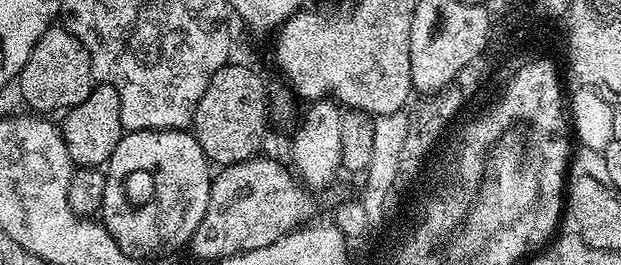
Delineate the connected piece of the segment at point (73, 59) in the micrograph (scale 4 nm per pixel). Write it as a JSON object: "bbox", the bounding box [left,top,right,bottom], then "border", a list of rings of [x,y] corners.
{"bbox":[17,26,96,114],"border":[[[62,26],[49,27],[45,34],[41,34],[41,38],[37,38],[17,77],[19,92],[24,102],[31,107],[28,109],[35,114],[63,114],[69,108],[81,106],[81,102],[89,98],[96,83],[85,46],[81,46],[79,39]]]}

